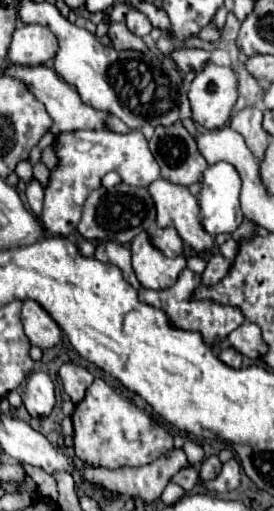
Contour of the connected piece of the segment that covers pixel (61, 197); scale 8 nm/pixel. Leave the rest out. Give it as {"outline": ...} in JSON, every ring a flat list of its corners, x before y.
{"outline":[[108,130,62,132,60,136,56,136,54,150,58,166,50,170,50,180,44,188,44,210,40,220,44,228,56,236,68,236,76,230,82,216,82,204,88,194,100,186,104,174,118,172,122,182,130,186,148,186,150,182,160,178,160,166,156,164,140,130,134,130,130,134,116,134]]}

